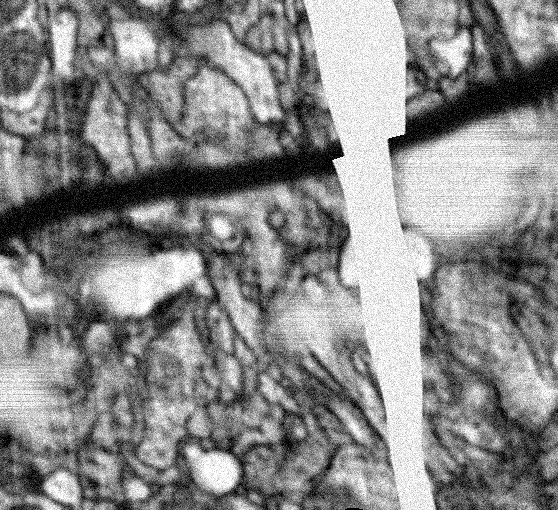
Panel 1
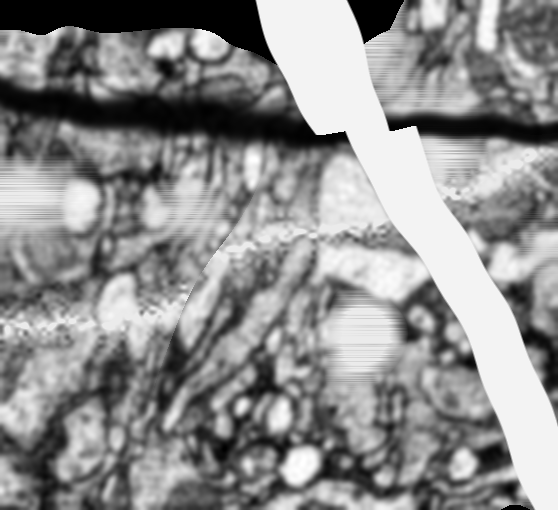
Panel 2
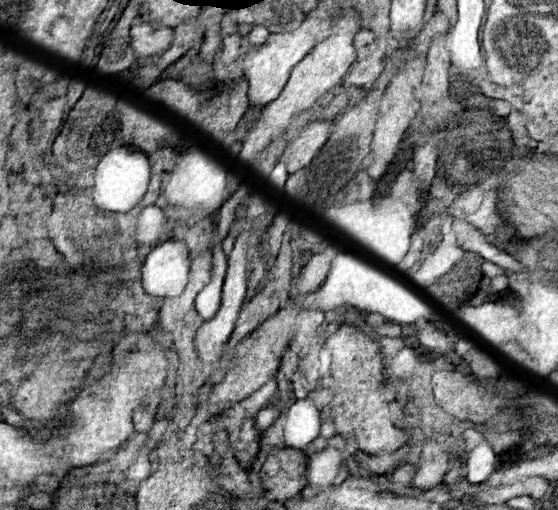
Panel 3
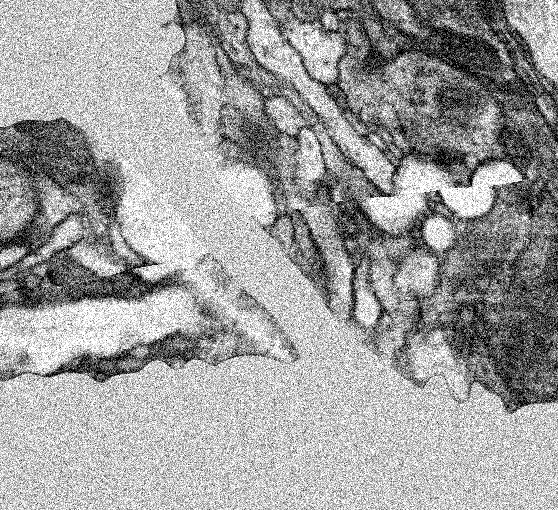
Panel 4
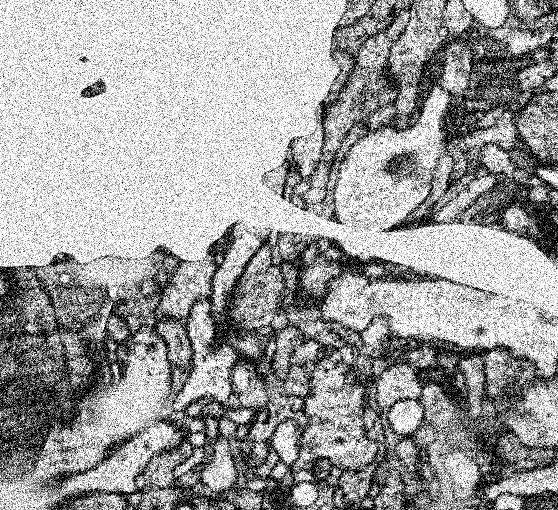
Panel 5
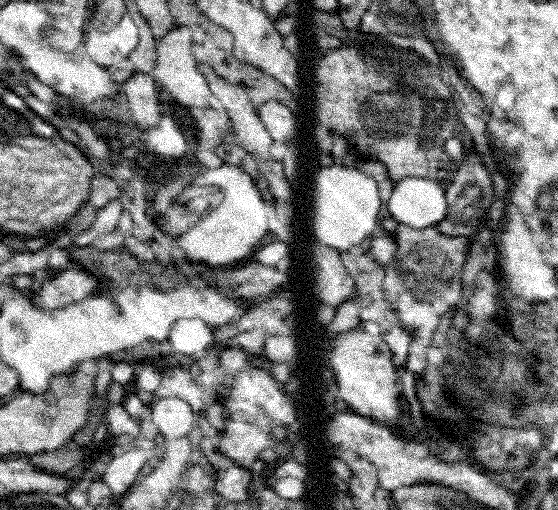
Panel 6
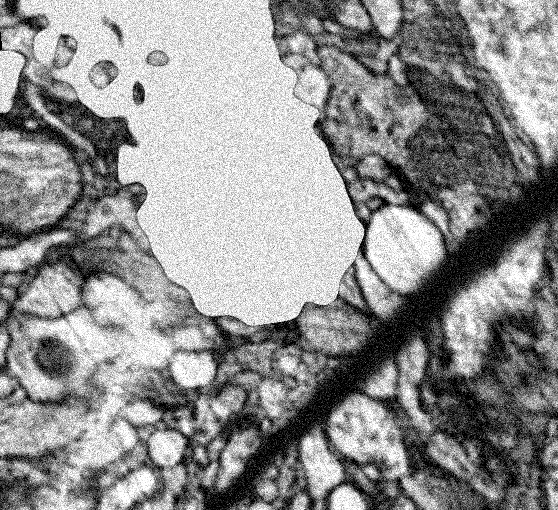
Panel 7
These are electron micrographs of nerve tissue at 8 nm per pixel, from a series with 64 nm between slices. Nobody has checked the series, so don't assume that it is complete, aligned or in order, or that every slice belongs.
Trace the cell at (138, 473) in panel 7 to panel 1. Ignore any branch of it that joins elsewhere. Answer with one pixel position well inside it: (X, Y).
(62, 486)

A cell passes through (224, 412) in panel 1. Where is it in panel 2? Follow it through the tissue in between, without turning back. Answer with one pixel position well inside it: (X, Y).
(306, 419)

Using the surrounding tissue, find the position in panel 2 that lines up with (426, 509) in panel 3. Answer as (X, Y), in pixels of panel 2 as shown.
(408, 507)

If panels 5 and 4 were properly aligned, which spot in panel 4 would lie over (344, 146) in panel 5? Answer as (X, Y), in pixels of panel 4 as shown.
(270, 168)

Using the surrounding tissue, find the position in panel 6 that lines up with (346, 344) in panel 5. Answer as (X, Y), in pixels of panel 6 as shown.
(227, 341)

